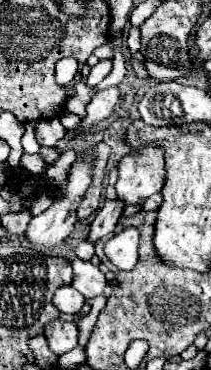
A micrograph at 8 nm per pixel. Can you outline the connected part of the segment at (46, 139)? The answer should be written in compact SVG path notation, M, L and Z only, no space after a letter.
M59 117L57 119L43 119L39 121L39 125L35 127L35 139L41 147L55 147L55 143L59 139L65 137L65 127L59 123Z

